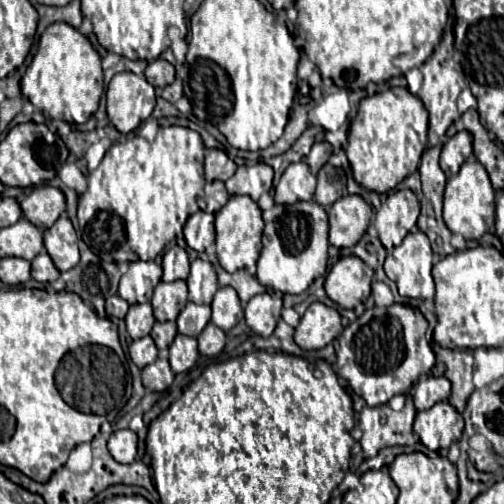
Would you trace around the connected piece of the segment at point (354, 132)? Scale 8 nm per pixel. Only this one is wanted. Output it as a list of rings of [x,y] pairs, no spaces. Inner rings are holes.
[[[391,87],[363,98],[359,112],[351,122],[347,158],[353,170],[353,178],[367,190],[389,192],[409,174],[419,168],[427,146],[427,110],[417,96],[407,88]]]

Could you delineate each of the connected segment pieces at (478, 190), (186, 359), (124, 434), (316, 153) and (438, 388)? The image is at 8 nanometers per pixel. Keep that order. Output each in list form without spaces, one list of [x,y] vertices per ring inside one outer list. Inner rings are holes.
[[[465,162],[453,178],[447,180],[443,196],[443,220],[453,234],[461,234],[465,240],[481,238],[495,220],[495,196],[485,168],[475,162]]]
[[[177,334],[173,344],[169,346],[169,364],[171,364],[171,370],[175,374],[187,372],[189,368],[195,366],[197,358],[199,358],[197,340],[195,338],[187,338],[183,334]]]
[[[117,430],[111,434],[107,448],[117,462],[131,464],[137,456],[137,434],[133,430]]]
[[[317,142],[317,144],[313,144],[311,152],[305,156],[305,162],[309,164],[311,172],[317,174],[327,164],[329,156],[331,156],[331,144],[329,142]]]
[[[427,376],[417,382],[413,402],[415,402],[417,410],[427,410],[427,408],[435,406],[437,402],[447,400],[449,394],[451,394],[451,382],[447,382],[445,376],[441,376],[441,378]]]

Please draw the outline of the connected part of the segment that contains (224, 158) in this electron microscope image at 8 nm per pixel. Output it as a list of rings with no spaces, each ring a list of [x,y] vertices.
[[[205,150],[204,177],[207,182],[229,180],[237,170],[237,164],[223,150]]]

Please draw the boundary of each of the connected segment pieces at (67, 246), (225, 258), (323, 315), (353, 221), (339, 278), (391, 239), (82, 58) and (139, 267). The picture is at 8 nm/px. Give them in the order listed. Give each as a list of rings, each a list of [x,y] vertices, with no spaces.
[[[65,214],[51,228],[43,232],[43,240],[45,240],[45,250],[51,254],[51,260],[61,272],[73,268],[79,262],[75,228]]]
[[[231,196],[229,202],[215,214],[215,230],[219,264],[227,272],[235,272],[241,268],[255,272],[255,264],[261,254],[261,234],[263,234],[263,218],[259,204],[253,202],[249,196]]]
[[[313,302],[295,328],[295,342],[303,350],[319,350],[331,344],[343,330],[341,316],[335,308]]]
[[[343,196],[329,208],[329,242],[335,248],[349,248],[365,234],[373,216],[369,204],[361,196]]]
[[[357,256],[339,258],[325,278],[325,292],[341,308],[353,310],[359,300],[363,303],[371,294],[371,284],[363,283],[363,278],[372,278],[373,274],[373,270]]]
[[[397,190],[389,194],[381,210],[375,214],[373,226],[379,232],[381,244],[391,252],[403,238],[417,228],[419,200],[411,190]]]
[[[65,22],[51,24],[39,38],[33,60],[21,80],[21,90],[38,112],[32,115],[35,123],[46,124],[47,116],[73,125],[85,124],[97,112],[104,92],[101,58],[91,42],[73,26]]]
[[[131,262],[119,282],[119,296],[129,304],[149,302],[159,282],[161,266],[157,262]]]

